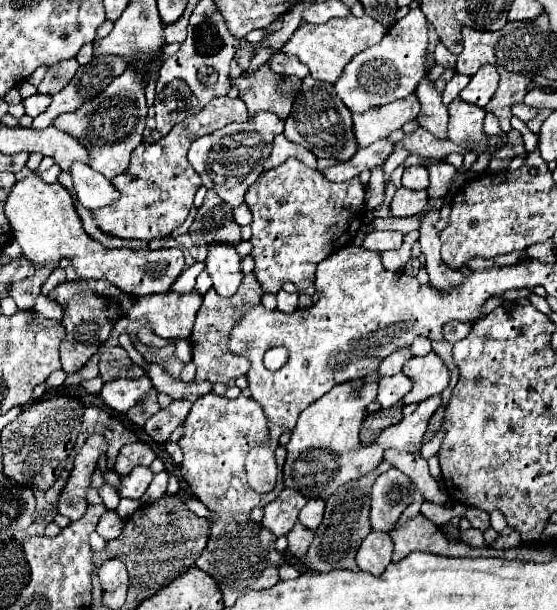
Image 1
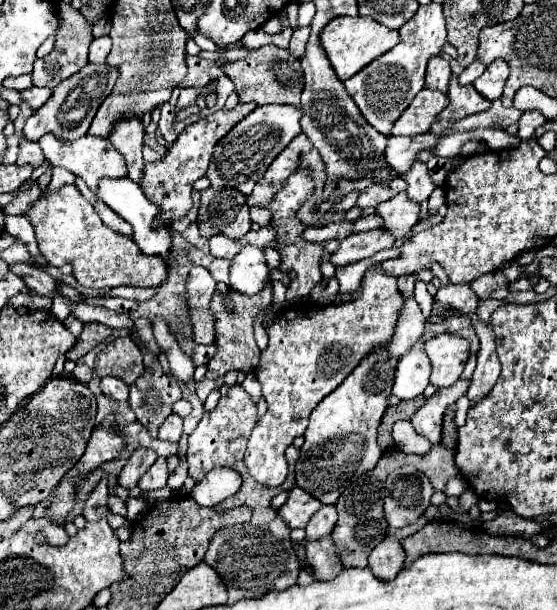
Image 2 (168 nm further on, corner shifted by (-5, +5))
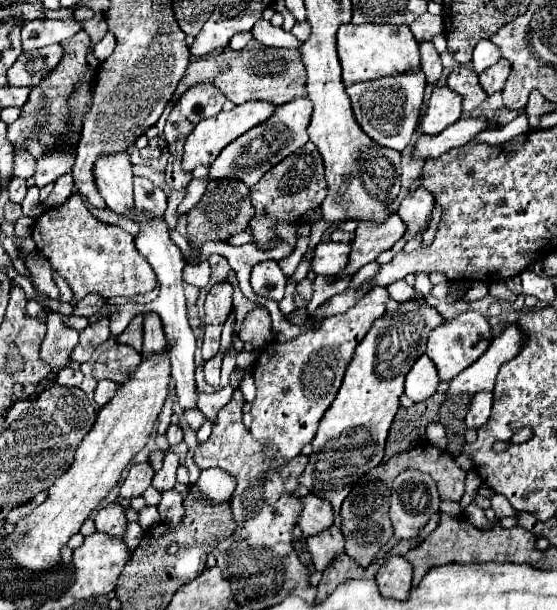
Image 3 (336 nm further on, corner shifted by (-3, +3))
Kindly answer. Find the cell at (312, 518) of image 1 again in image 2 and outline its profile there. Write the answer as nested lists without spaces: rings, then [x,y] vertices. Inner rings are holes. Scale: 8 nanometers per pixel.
[[[324,505],[320,509],[320,513],[316,513],[312,517],[312,521],[308,523],[308,527],[306,527],[306,541],[318,541],[318,539],[330,535],[334,531],[336,519],[338,519],[336,507],[334,505]]]

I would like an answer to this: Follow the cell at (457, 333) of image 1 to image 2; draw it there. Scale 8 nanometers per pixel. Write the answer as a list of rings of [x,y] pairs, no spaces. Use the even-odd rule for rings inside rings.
[[[443,323],[430,324],[424,327],[418,343],[400,359],[396,367],[396,381],[394,381],[394,395],[398,399],[416,399],[428,387],[430,377],[430,361],[424,352],[427,340],[445,333]]]

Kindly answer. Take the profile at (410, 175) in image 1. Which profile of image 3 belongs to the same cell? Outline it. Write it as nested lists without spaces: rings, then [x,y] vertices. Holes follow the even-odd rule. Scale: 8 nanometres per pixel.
[[[418,187],[416,191],[408,193],[402,199],[398,215],[406,223],[406,233],[404,233],[406,241],[424,229],[424,225],[430,221],[432,207],[434,207],[434,197],[424,187]]]

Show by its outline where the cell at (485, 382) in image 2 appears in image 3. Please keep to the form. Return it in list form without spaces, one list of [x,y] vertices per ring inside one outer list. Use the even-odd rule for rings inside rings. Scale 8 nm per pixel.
[[[486,391],[474,393],[472,401],[470,401],[470,409],[464,419],[466,425],[472,429],[482,427],[486,423],[486,419],[490,417],[490,407],[492,407],[492,393],[486,393]]]

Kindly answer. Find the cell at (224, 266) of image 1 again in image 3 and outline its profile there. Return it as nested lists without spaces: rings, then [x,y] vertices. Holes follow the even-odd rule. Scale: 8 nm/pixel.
[[[260,261],[252,267],[252,289],[258,297],[268,297],[274,299],[276,303],[282,301],[284,297],[284,287],[286,287],[286,275],[278,267],[276,261]]]

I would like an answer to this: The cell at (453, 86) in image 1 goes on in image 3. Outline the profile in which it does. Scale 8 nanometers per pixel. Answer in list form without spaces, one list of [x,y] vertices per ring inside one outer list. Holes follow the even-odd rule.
[[[478,41],[474,47],[474,55],[472,55],[472,71],[480,75],[482,71],[492,67],[500,59],[502,57],[500,57],[500,51],[496,49],[496,45],[492,45],[490,41]]]

